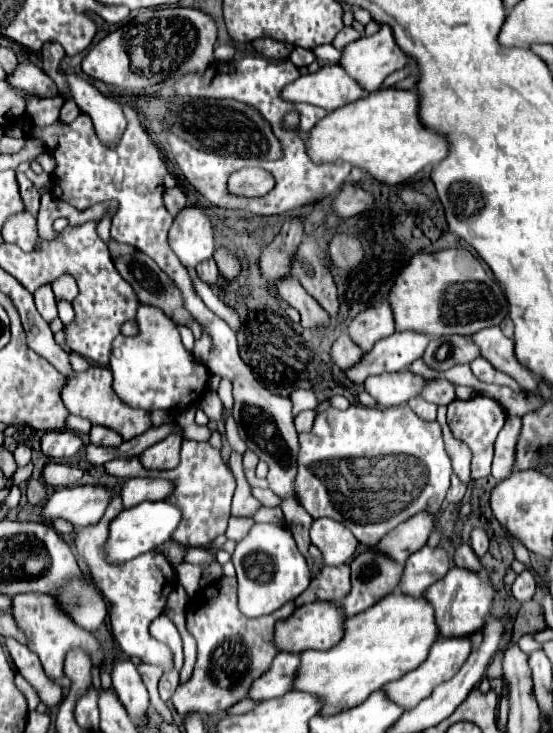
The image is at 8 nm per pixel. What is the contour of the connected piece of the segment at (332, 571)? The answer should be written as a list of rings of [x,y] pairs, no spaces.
[[[349,564],[342,566],[322,566],[320,574],[310,582],[304,594],[300,594],[294,602],[296,606],[308,604],[308,602],[334,602],[340,604],[344,596],[348,596],[351,590],[351,569]]]

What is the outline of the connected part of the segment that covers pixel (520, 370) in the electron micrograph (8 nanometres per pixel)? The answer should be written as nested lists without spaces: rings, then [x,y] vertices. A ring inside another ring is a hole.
[[[500,326],[484,328],[476,334],[472,334],[470,338],[480,348],[482,358],[486,358],[496,370],[510,374],[526,392],[534,394],[534,390],[536,390],[534,376],[524,366],[518,364],[518,360],[514,356],[514,342],[502,334]]]

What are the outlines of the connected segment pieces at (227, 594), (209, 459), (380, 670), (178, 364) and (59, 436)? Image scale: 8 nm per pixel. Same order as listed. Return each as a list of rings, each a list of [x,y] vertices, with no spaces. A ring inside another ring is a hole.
[[[218,578],[216,582],[202,588],[190,598],[186,612],[186,628],[198,642],[198,662],[188,682],[180,684],[172,694],[172,704],[180,716],[188,712],[200,714],[222,714],[238,700],[248,696],[252,680],[262,676],[274,656],[278,654],[274,646],[274,624],[294,612],[294,602],[284,604],[284,608],[262,616],[246,618],[238,610],[236,600],[236,578]]]
[[[184,440],[182,452],[180,452],[180,464],[174,470],[164,472],[152,472],[138,464],[138,458],[116,458],[104,464],[105,471],[110,476],[118,478],[164,478],[174,484],[174,490],[168,496],[168,504],[180,508],[182,520],[178,528],[172,532],[172,538],[186,546],[204,546],[216,536],[226,532],[226,524],[230,518],[230,502],[236,488],[236,480],[230,472],[230,468],[222,462],[220,450],[212,448],[208,442],[196,442],[196,440]]]
[[[392,592],[384,596],[380,604],[368,608],[368,612],[346,618],[344,636],[334,648],[326,652],[302,652],[292,690],[308,692],[320,698],[322,708],[318,714],[334,716],[336,712],[364,702],[384,684],[394,682],[406,672],[418,668],[426,660],[436,638],[438,628],[434,622],[432,606],[428,606],[424,598],[410,598]]]
[[[140,304],[136,312],[136,322],[138,322],[138,334],[136,336],[116,336],[112,344],[112,354],[110,354],[110,370],[114,374],[114,390],[120,396],[122,402],[130,404],[132,408],[144,408],[148,412],[164,408],[176,408],[180,404],[188,406],[192,402],[198,402],[202,394],[208,390],[210,382],[210,372],[204,364],[198,364],[196,358],[184,348],[178,326],[164,314],[160,308],[154,308],[150,304]]]
[[[54,430],[42,436],[42,452],[48,458],[72,458],[82,446],[82,438],[70,430]]]

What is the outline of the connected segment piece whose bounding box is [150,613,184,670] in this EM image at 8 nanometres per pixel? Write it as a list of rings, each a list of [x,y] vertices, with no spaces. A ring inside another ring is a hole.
[[[162,613],[152,622],[150,632],[152,632],[152,636],[154,636],[158,642],[164,642],[164,644],[172,650],[174,668],[180,670],[184,663],[183,644],[174,623],[170,622],[170,620],[164,616],[164,613]]]

